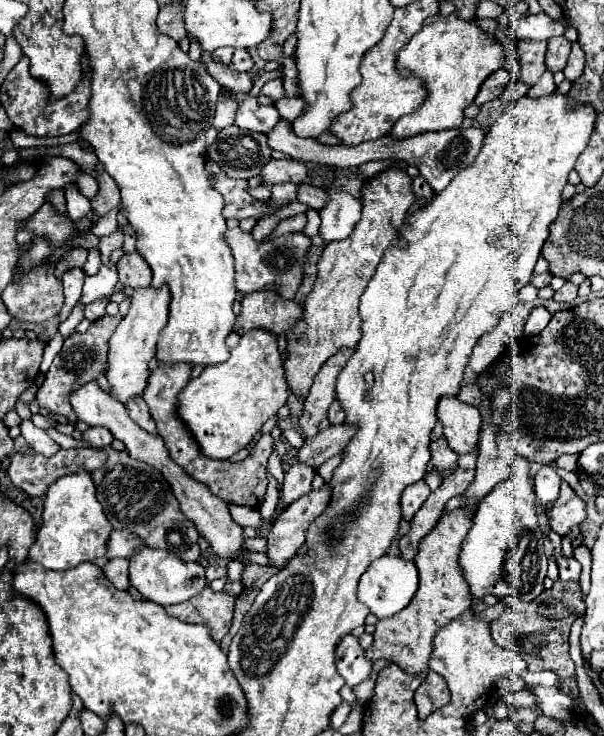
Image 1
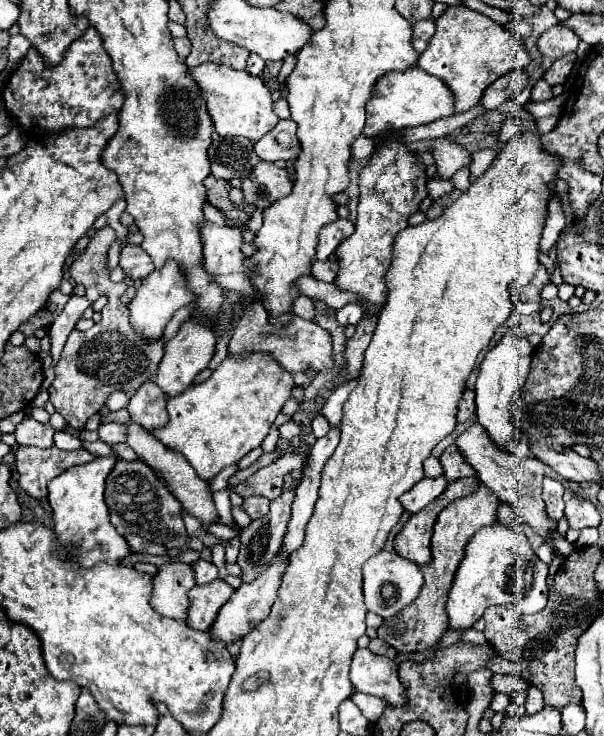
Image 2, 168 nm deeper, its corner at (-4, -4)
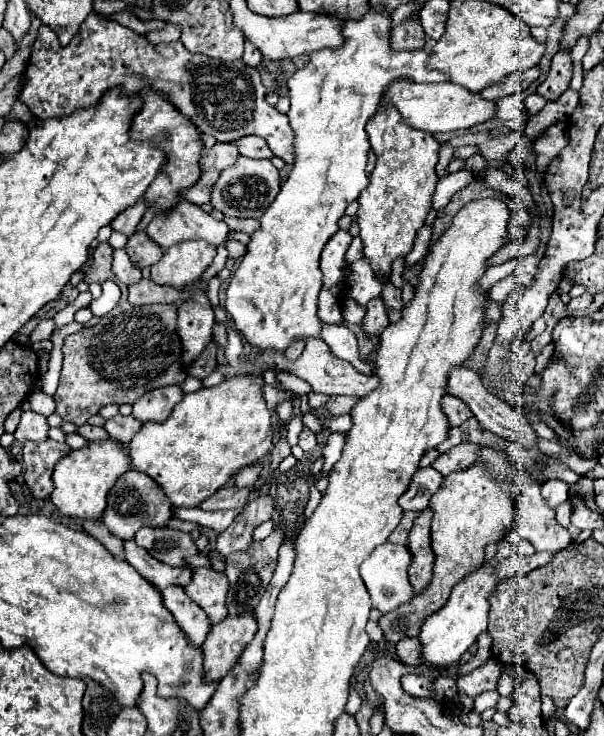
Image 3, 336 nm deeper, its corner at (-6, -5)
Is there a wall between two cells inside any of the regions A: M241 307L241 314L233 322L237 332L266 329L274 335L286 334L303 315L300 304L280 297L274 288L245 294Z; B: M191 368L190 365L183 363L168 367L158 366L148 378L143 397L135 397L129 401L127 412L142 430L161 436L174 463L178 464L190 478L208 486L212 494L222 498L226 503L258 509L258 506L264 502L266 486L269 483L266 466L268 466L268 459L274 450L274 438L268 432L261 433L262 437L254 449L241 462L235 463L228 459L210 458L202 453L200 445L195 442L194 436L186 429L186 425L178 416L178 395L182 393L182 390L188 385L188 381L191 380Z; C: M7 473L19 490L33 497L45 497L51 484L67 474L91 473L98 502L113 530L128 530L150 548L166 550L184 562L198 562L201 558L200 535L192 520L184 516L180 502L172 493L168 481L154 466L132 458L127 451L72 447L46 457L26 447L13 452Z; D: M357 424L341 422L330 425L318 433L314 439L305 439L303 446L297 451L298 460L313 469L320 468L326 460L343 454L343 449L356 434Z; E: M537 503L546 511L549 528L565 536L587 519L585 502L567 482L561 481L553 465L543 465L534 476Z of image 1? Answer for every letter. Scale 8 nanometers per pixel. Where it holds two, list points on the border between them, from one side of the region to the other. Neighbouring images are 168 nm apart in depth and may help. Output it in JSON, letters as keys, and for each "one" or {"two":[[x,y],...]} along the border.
{"A":"one","B":{"two":[[143,397],[150,415],[157,432]]},"C":{"two":[[105,449],[106,460],[102,465],[90,472]]},"D":"one","E":{"two":[[561,481],[559,492],[546,511]]}}

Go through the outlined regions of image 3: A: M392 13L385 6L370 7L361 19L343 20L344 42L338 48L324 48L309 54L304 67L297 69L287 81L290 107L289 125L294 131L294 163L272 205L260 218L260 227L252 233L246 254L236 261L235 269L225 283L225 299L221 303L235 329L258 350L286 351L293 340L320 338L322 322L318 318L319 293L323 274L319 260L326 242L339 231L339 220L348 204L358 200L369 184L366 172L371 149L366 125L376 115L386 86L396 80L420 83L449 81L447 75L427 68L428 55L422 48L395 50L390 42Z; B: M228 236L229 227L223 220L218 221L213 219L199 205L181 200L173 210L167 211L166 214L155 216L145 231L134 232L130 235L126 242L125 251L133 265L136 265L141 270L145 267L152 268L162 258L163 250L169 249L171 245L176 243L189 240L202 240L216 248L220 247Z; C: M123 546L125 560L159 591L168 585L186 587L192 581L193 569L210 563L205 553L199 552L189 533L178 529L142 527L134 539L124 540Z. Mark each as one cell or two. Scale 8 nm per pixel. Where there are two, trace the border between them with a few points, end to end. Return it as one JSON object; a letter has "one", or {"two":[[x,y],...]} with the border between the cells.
{"A":"one","B":{"two":[[145,231],[147,236],[162,250]]},"C":{"two":[[134,539],[139,546],[167,565],[188,565],[192,569]]}}

